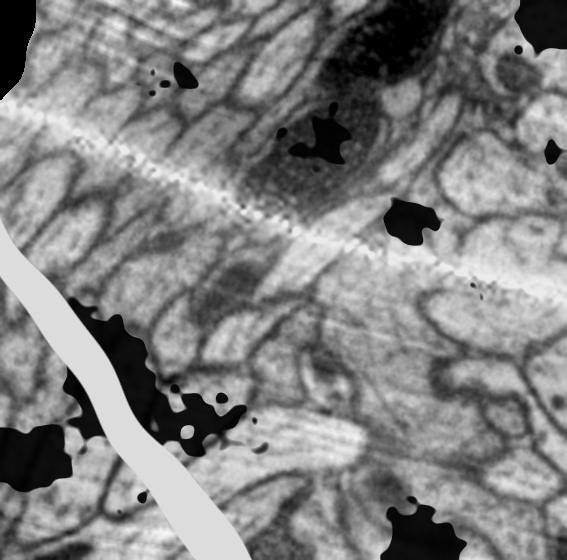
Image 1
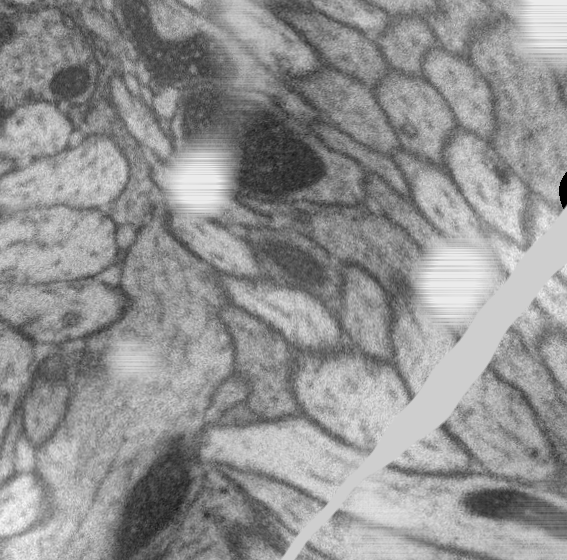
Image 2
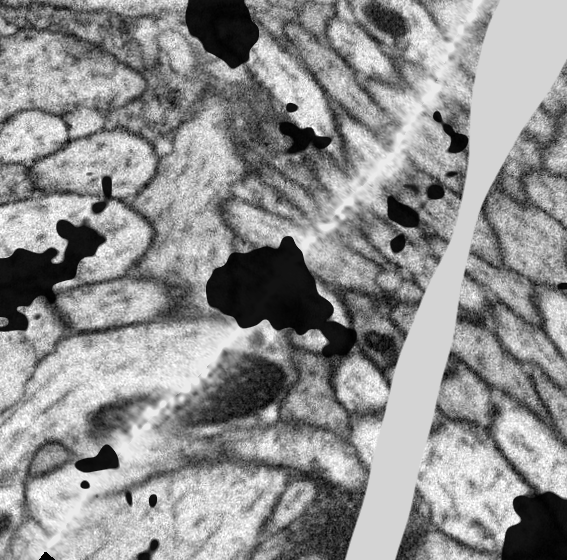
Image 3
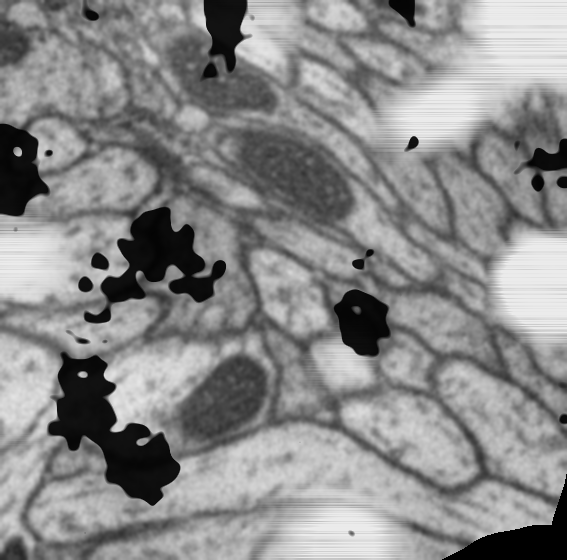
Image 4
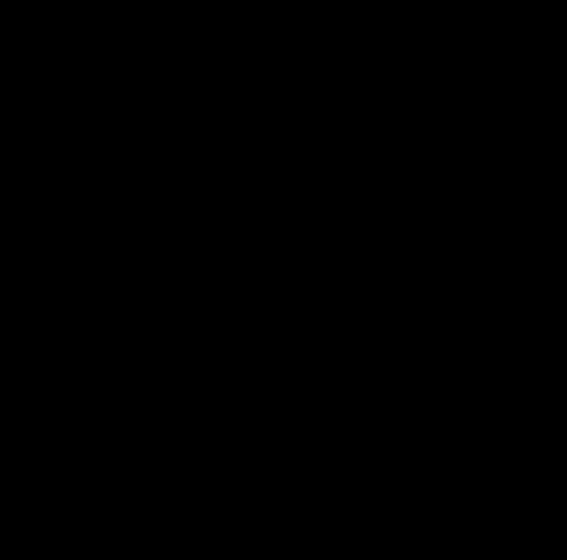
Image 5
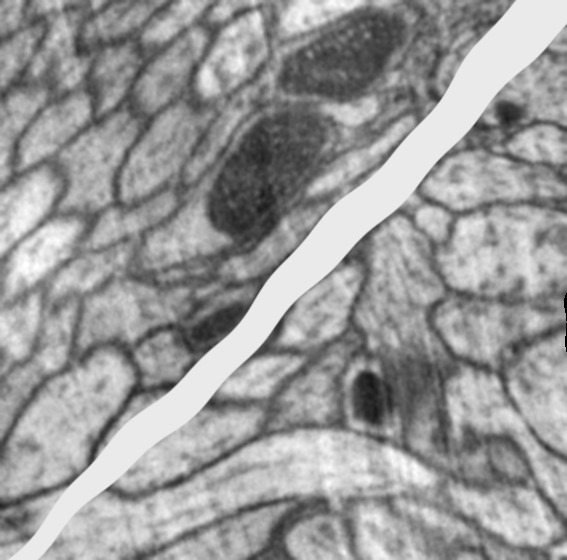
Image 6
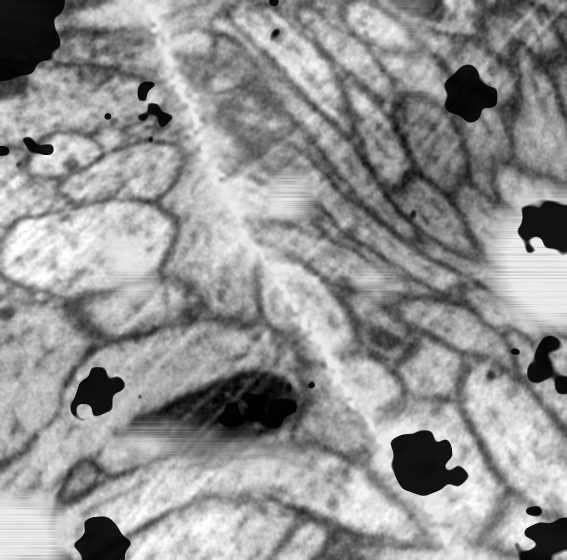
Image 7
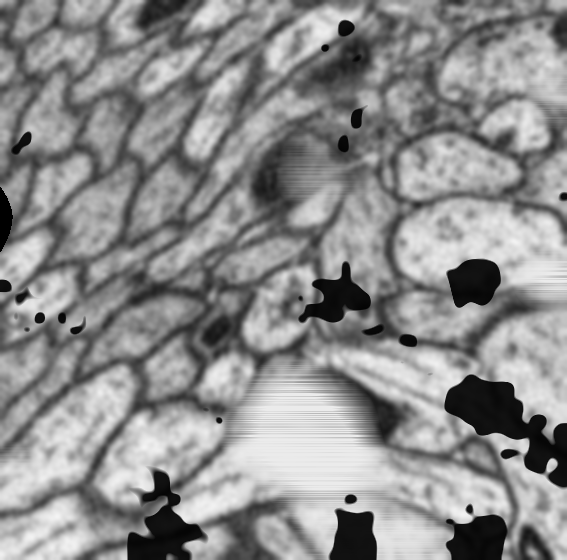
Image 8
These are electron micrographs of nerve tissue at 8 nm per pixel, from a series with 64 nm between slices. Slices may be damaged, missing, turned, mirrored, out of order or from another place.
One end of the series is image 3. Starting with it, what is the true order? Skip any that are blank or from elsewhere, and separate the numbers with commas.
3, 7, 8, 4, 6, 1, 2

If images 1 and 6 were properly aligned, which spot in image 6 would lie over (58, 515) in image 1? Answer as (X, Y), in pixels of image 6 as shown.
(49, 462)

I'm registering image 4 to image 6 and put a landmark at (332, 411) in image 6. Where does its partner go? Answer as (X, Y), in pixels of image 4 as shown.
(272, 404)

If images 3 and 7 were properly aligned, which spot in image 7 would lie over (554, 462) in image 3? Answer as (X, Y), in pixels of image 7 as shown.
(533, 442)

